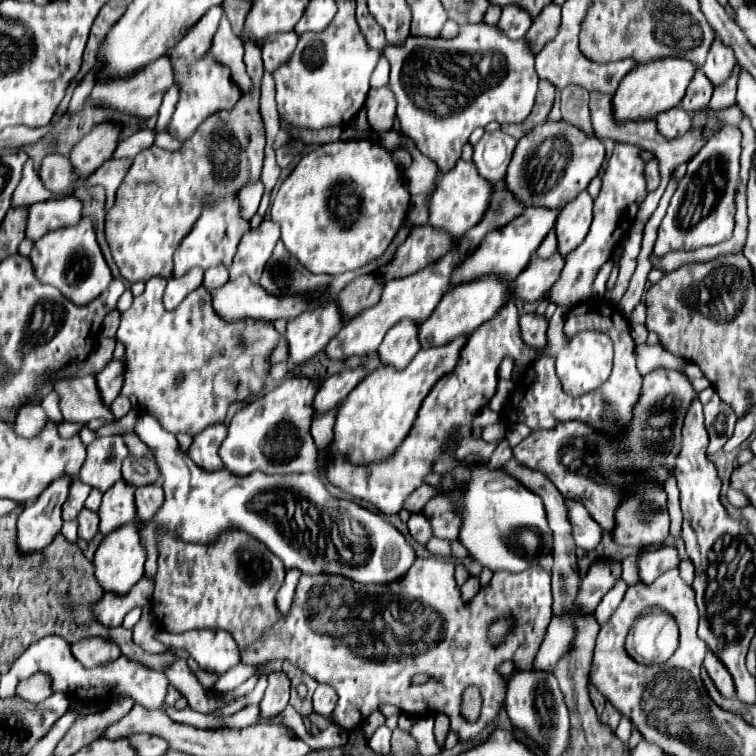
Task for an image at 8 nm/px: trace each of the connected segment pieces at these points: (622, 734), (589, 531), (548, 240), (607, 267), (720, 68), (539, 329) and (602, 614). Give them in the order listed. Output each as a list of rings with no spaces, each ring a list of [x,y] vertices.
[[[623,715],[623,717],[621,717],[619,727],[615,729],[615,735],[617,735],[623,743],[627,743],[627,741],[629,741],[629,735],[631,735],[631,729],[633,729],[633,723]]]
[[[565,497],[565,507],[567,507],[567,519],[571,523],[573,539],[577,547],[585,551],[593,551],[601,539],[601,529],[597,521],[587,513],[587,509],[579,501],[571,497]]]
[[[549,231],[549,235],[547,235],[547,237],[543,239],[543,243],[539,245],[537,255],[539,255],[541,259],[547,259],[547,257],[551,257],[555,251],[557,251],[557,235],[555,235],[555,231]]]
[[[609,259],[609,261],[597,271],[595,281],[593,281],[593,295],[595,295],[595,297],[603,297],[603,295],[605,295],[605,283],[607,283],[607,277],[611,275],[613,267],[615,267],[615,261]]]
[[[715,39],[715,45],[711,45],[711,51],[703,65],[703,73],[715,87],[719,87],[731,77],[735,65],[737,65],[737,61],[735,61],[735,55],[731,53],[731,49],[727,49],[727,45],[723,45],[723,41]]]
[[[527,313],[519,319],[523,341],[529,341],[531,347],[541,347],[547,333],[547,317],[537,313]]]
[[[620,578],[619,581],[605,593],[605,597],[601,599],[601,603],[599,603],[597,609],[595,609],[595,619],[597,619],[599,625],[603,625],[603,623],[609,621],[609,617],[615,613],[615,609],[617,609],[619,603],[623,601],[625,591],[627,591],[627,583]]]

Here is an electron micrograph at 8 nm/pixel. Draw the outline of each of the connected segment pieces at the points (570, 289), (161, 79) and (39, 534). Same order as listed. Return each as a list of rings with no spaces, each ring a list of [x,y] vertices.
[[[615,141],[613,155],[607,161],[607,167],[603,171],[603,187],[599,197],[595,199],[595,219],[593,225],[585,237],[585,241],[565,255],[565,267],[561,271],[559,281],[551,287],[549,299],[557,305],[575,307],[579,301],[587,301],[591,297],[591,273],[595,273],[597,267],[601,267],[613,253],[615,245],[625,239],[635,213],[639,211],[639,205],[647,197],[647,179],[645,179],[645,161],[641,159],[641,147],[631,143]]]
[[[163,55],[157,61],[153,61],[151,65],[147,65],[147,69],[141,69],[139,73],[135,73],[135,77],[131,77],[131,81],[107,81],[107,85],[95,85],[91,99],[93,99],[93,103],[103,101],[103,105],[107,105],[113,111],[135,115],[141,119],[149,119],[149,117],[157,115],[163,93],[171,85],[175,85],[175,73],[171,69],[173,69],[171,57]]]
[[[59,477],[59,481],[53,481],[43,491],[43,497],[37,497],[33,503],[29,503],[21,511],[21,515],[17,519],[17,549],[19,549],[19,553],[27,555],[27,553],[43,549],[43,545],[51,545],[51,541],[55,539],[55,535],[61,531],[61,525],[63,525],[61,507],[69,495],[69,483],[71,483],[71,477]]]

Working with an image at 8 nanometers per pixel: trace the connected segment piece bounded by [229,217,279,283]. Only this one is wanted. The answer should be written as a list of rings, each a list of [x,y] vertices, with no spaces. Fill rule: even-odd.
[[[269,217],[257,229],[247,231],[241,237],[233,263],[229,267],[229,275],[249,275],[251,283],[259,283],[265,263],[269,261],[275,243],[279,241],[279,225],[275,225]]]

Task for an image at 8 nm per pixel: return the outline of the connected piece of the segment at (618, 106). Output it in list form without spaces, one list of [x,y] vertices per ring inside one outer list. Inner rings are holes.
[[[675,57],[637,65],[631,73],[627,73],[627,77],[623,77],[623,81],[619,83],[619,89],[613,95],[615,121],[619,121],[619,123],[645,121],[645,119],[653,119],[655,115],[679,105],[693,73],[695,73],[695,65],[691,65],[689,61],[679,61]]]

